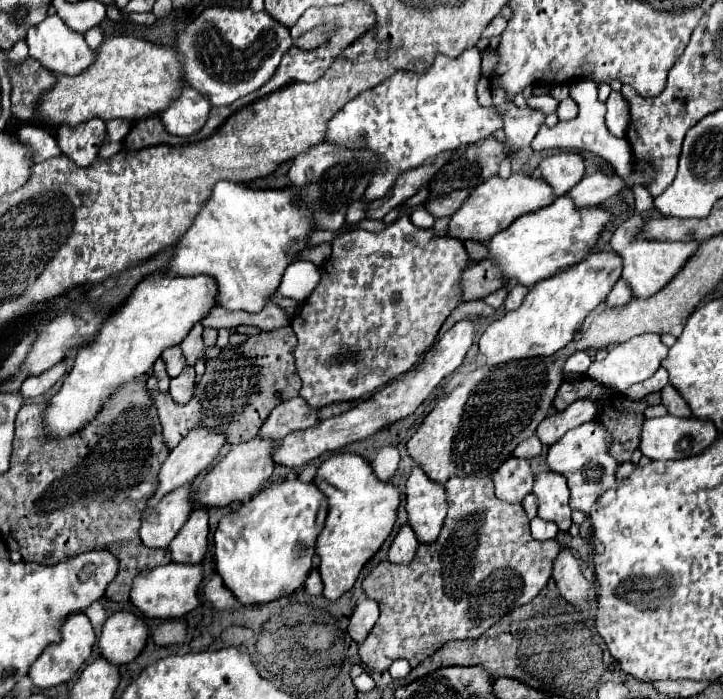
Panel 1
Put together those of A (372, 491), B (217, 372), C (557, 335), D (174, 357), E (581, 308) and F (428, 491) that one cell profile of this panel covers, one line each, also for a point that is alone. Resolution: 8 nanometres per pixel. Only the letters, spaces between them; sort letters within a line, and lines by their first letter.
A
B
C E
D
F

